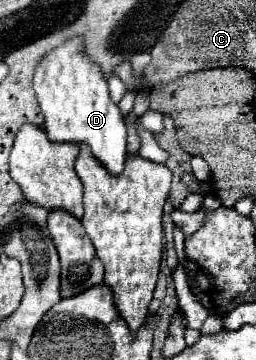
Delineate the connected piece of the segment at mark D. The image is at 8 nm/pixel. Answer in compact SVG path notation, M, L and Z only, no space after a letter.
M72 37L46 53L34 71L34 91L44 115L44 129L52 141L88 143L96 159L110 171L120 173L126 157L126 125L118 105L110 99L102 67L86 55L84 37Z

